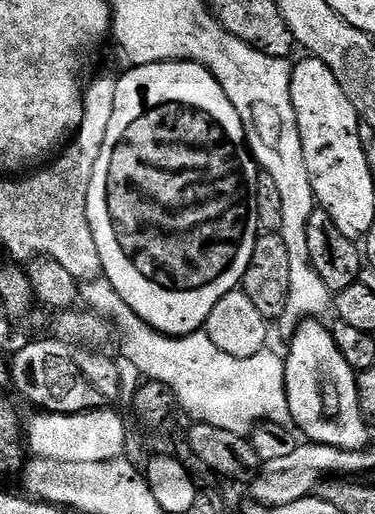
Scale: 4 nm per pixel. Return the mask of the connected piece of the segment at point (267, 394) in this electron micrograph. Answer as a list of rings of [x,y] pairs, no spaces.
[[[105,277],[89,278],[81,286],[81,302],[88,310],[94,310],[102,318],[113,324],[116,335],[123,337],[123,354],[131,361],[135,370],[140,370],[144,379],[165,384],[175,394],[175,401],[187,414],[192,414],[195,422],[213,424],[213,428],[225,428],[225,432],[237,432],[246,435],[256,424],[272,422],[278,426],[291,426],[291,413],[289,412],[289,400],[287,399],[287,385],[285,384],[285,362],[271,351],[264,348],[257,356],[252,358],[234,358],[229,352],[221,352],[213,340],[205,332],[196,332],[182,336],[163,334],[154,330],[141,316],[137,316],[121,300],[117,288],[109,284]]]

